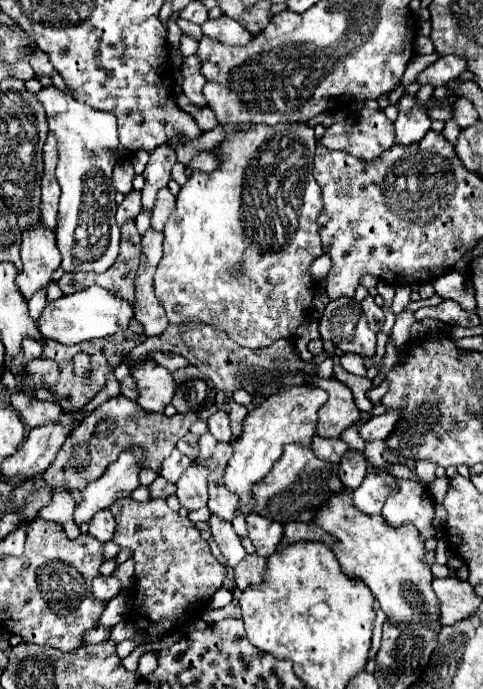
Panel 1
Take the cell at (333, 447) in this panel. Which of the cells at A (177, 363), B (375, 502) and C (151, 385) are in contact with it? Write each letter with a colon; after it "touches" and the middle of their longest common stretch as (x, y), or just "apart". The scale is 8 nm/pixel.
A: apart
B: apart
C: apart

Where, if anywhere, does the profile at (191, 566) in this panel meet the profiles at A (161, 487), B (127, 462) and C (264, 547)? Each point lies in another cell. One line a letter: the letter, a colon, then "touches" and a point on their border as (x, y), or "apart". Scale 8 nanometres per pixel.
A: touches (158, 498)
B: touches (118, 499)
C: apart

